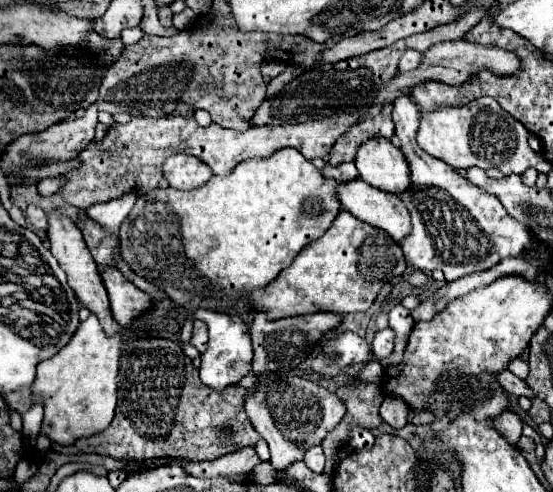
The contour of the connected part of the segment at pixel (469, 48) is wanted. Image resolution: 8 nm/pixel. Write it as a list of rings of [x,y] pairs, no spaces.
[[[465,39],[455,41],[455,43],[439,43],[433,45],[431,49],[427,49],[423,53],[423,59],[419,63],[417,69],[407,71],[407,73],[397,73],[389,83],[381,85],[381,91],[377,93],[377,103],[373,103],[373,107],[369,107],[363,117],[369,119],[373,115],[377,115],[377,111],[381,111],[381,107],[385,103],[393,103],[397,99],[397,95],[409,95],[409,91],[413,91],[413,87],[417,83],[425,83],[425,81],[441,81],[445,85],[461,85],[465,83],[473,73],[481,71],[481,69],[491,69],[499,75],[511,75],[519,69],[519,59],[515,53],[497,49],[497,47],[481,47],[475,43],[467,43]]]

